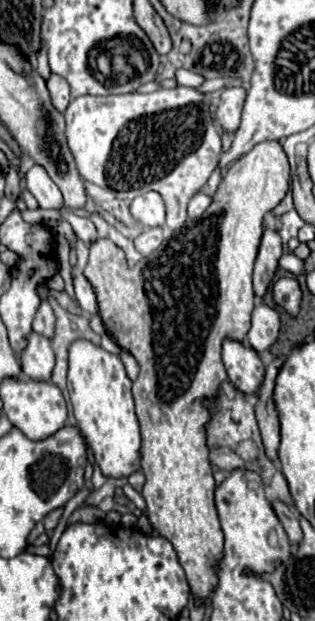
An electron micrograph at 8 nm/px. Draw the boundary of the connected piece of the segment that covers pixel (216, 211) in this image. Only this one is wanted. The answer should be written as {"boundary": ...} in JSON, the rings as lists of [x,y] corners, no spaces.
{"boundary":[[[266,141],[266,143],[258,143],[250,153],[246,153],[244,157],[240,157],[226,173],[224,173],[224,179],[214,195],[214,201],[212,205],[204,211],[204,215],[198,219],[198,221],[190,221],[192,225],[190,227],[184,227],[182,229],[176,229],[176,231],[168,231],[166,229],[166,239],[164,243],[148,257],[140,259],[134,267],[128,267],[126,265],[126,255],[124,251],[114,245],[110,239],[96,239],[92,245],[90,245],[90,257],[88,257],[88,265],[84,269],[84,275],[86,279],[92,283],[96,295],[98,295],[98,309],[100,309],[100,317],[108,329],[108,333],[116,339],[116,343],[130,351],[138,365],[140,365],[140,375],[138,379],[134,381],[132,385],[132,397],[134,397],[134,403],[136,403],[136,417],[138,417],[138,423],[140,423],[140,435],[142,435],[142,445],[140,445],[140,467],[148,467],[148,483],[144,485],[142,489],[142,497],[146,499],[148,503],[148,519],[150,523],[154,525],[154,529],[158,529],[158,533],[162,537],[166,537],[176,553],[178,553],[178,559],[186,571],[186,579],[190,583],[190,593],[194,597],[194,603],[196,605],[204,605],[204,601],[208,597],[212,597],[212,591],[216,589],[216,583],[218,583],[218,563],[224,555],[224,535],[222,535],[222,529],[220,529],[220,521],[218,521],[218,513],[216,513],[216,507],[214,507],[214,477],[212,477],[212,467],[210,467],[210,461],[208,461],[208,447],[206,447],[206,439],[204,439],[204,425],[208,423],[210,419],[210,413],[208,409],[204,409],[202,401],[206,397],[212,397],[216,395],[216,389],[220,389],[220,383],[226,381],[226,371],[224,371],[224,363],[222,363],[222,355],[220,355],[220,349],[222,349],[222,341],[226,337],[230,339],[238,339],[238,341],[244,341],[246,333],[248,333],[248,327],[250,327],[250,317],[252,317],[252,309],[254,309],[254,291],[252,291],[252,265],[254,265],[254,259],[258,255],[258,247],[260,247],[260,239],[262,239],[262,219],[264,219],[264,213],[266,211],[272,211],[280,201],[282,197],[286,195],[290,187],[290,167],[288,167],[288,159],[280,147],[278,141]]]}

